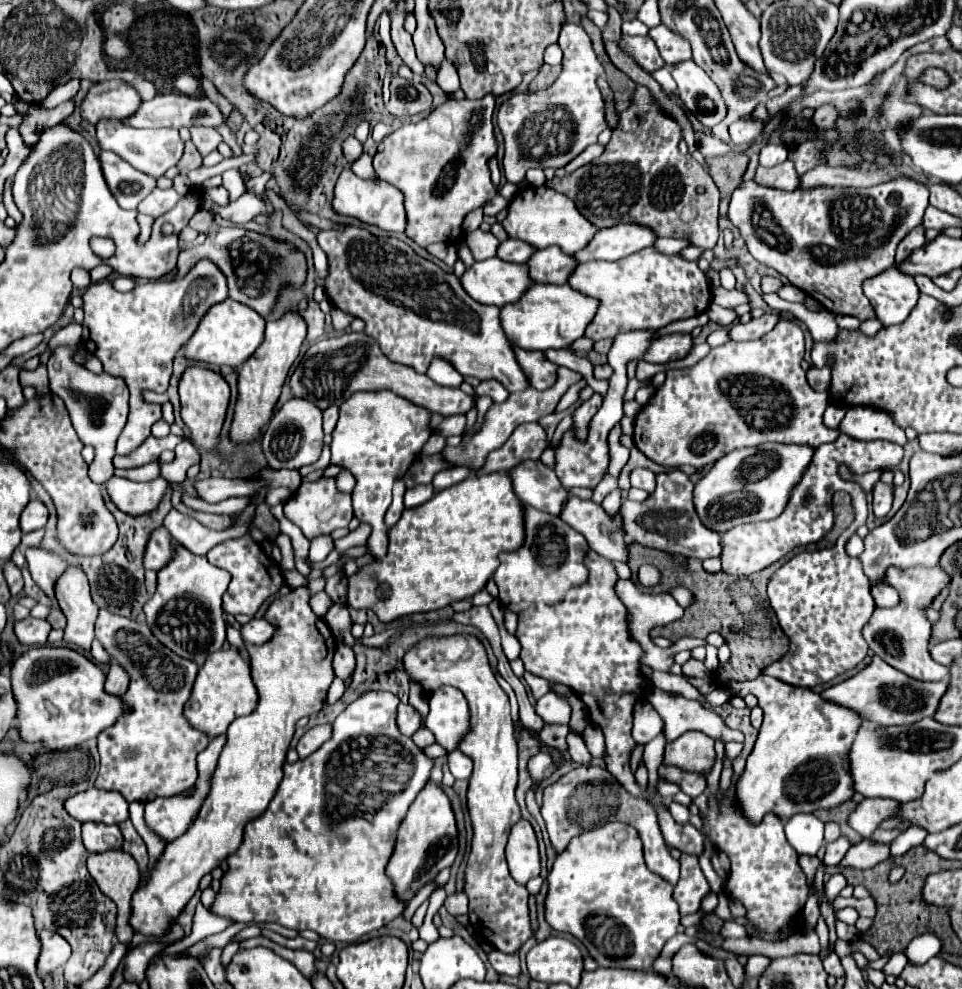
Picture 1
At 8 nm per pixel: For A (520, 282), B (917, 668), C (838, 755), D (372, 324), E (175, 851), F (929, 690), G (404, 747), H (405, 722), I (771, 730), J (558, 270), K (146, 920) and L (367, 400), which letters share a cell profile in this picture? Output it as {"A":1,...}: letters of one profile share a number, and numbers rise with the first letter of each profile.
{"A":1,"B":2,"C":3,"D":4,"E":5,"F":6,"G":7,"H":8,"I":3,"J":9,"K":5,"L":10}

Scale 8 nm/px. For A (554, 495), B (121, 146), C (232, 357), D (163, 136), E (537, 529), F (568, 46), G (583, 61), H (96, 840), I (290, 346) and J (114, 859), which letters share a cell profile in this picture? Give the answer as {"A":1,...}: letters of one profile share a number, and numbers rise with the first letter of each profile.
{"A":1,"B":2,"C":3,"D":2,"E":4,"F":5,"G":5,"H":6,"I":7,"J":8}

